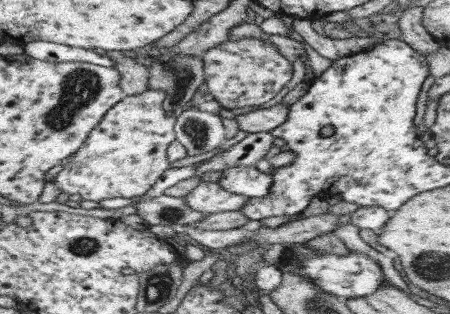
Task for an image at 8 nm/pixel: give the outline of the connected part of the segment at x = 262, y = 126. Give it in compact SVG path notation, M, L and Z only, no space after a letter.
M277 103L268 108L254 108L245 114L234 116L237 130L244 130L247 133L270 132L283 124L287 118L287 105Z

